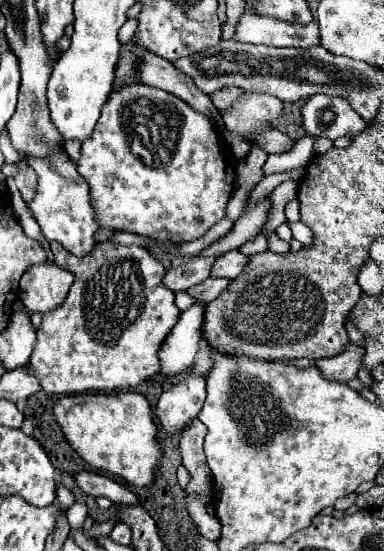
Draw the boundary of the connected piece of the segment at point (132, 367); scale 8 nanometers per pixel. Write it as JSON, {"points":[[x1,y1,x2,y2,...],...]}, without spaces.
{"points":[[56,242,50,246,58,266,66,266,76,274,76,280,56,310,42,316,38,328,38,344,30,358,28,372,36,374,40,386,48,394,84,394,84,392,116,392,138,388,142,382,160,374,162,362,158,350,170,334,180,310,174,304,174,292,162,284,166,268,148,250,138,246,120,246,114,242,100,242,92,254,76,258]]}

